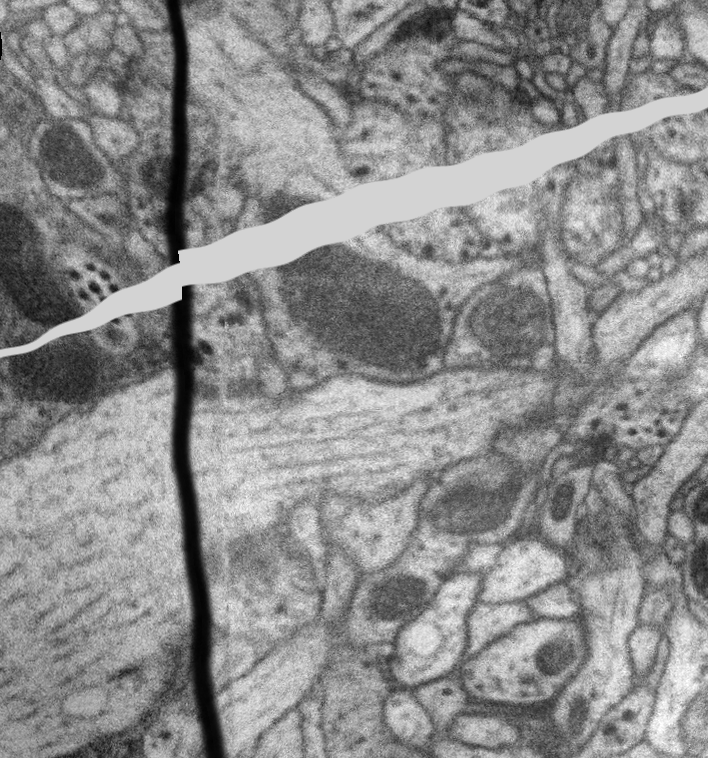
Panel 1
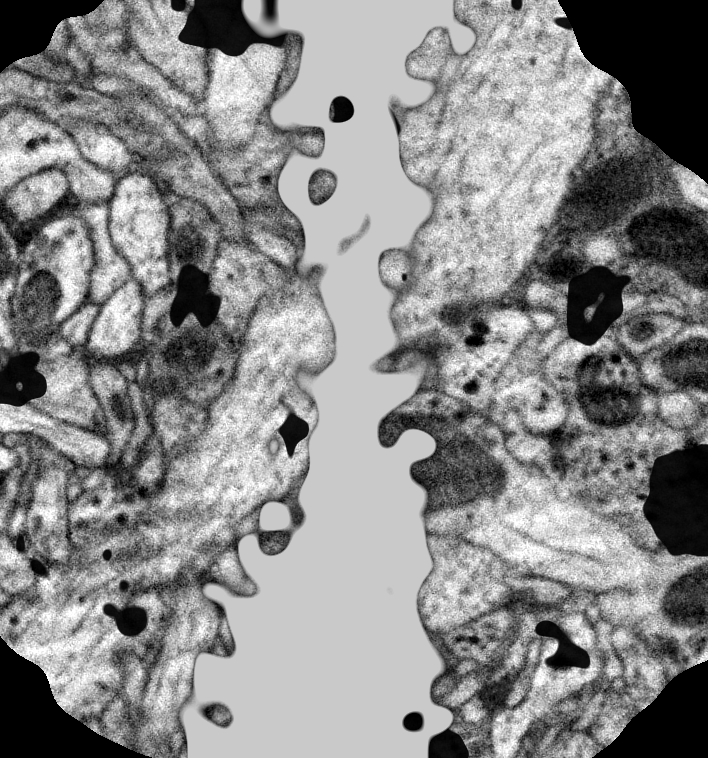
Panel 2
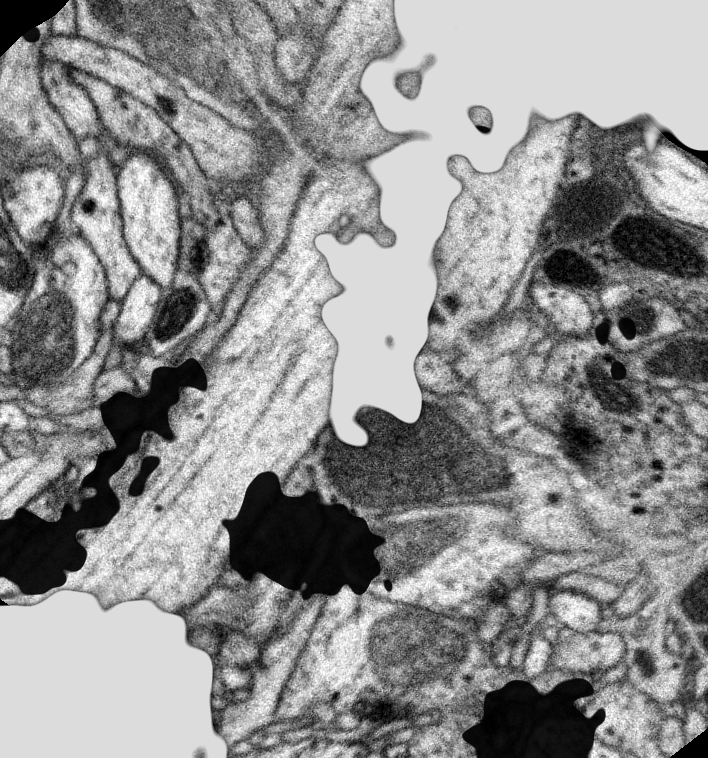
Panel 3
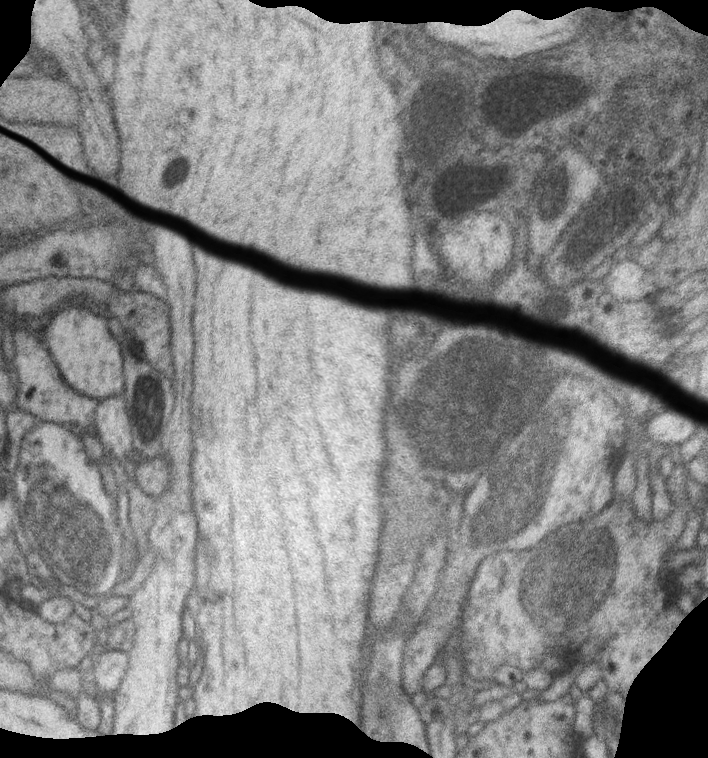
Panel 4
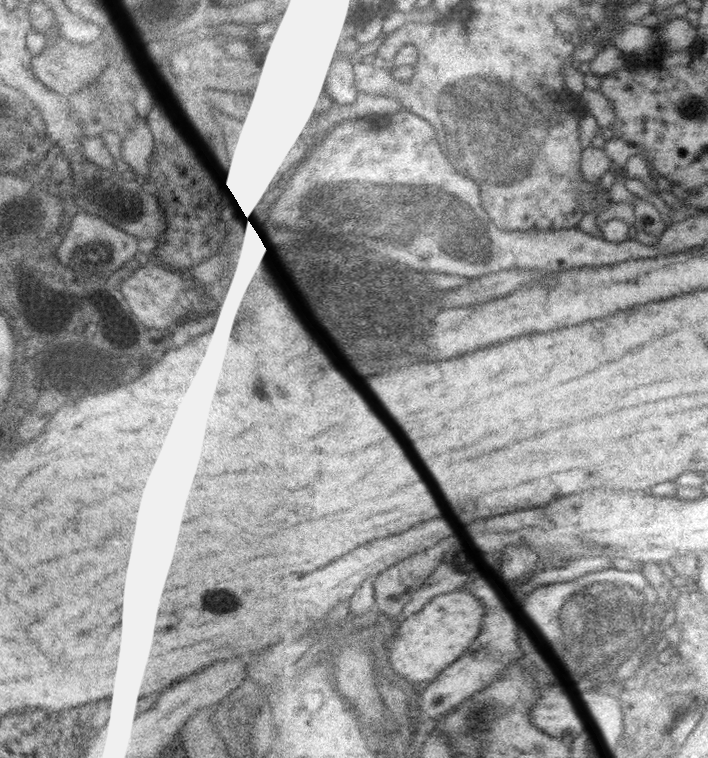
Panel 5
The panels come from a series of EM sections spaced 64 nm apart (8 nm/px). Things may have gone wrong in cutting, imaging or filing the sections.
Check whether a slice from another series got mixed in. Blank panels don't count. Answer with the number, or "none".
none

